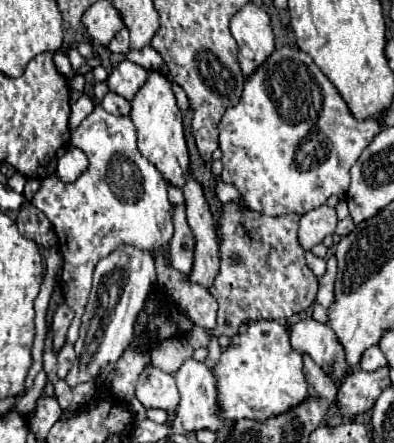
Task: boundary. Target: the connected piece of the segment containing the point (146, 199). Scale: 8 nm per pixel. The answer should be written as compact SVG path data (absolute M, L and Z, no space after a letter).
M95 105L71 133L71 145L85 151L89 159L87 171L73 183L61 183L53 175L45 177L31 203L45 213L59 237L59 251L63 255L59 285L67 305L75 313L67 333L67 343L73 345L77 341L97 261L121 243L131 243L151 253L159 247L167 251L167 243L173 235L173 207L167 199L167 181L137 149L137 131L129 117L111 115L101 105Z

